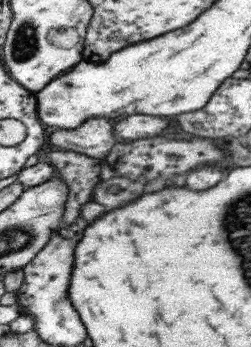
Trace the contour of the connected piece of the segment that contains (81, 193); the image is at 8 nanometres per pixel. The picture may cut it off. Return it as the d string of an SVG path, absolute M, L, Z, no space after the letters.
M58 150L57 153L39 153L42 160L50 162L67 183L69 195L66 198L60 225L71 224L80 211L80 206L90 200L92 188L99 181L99 159L76 153L75 151Z

